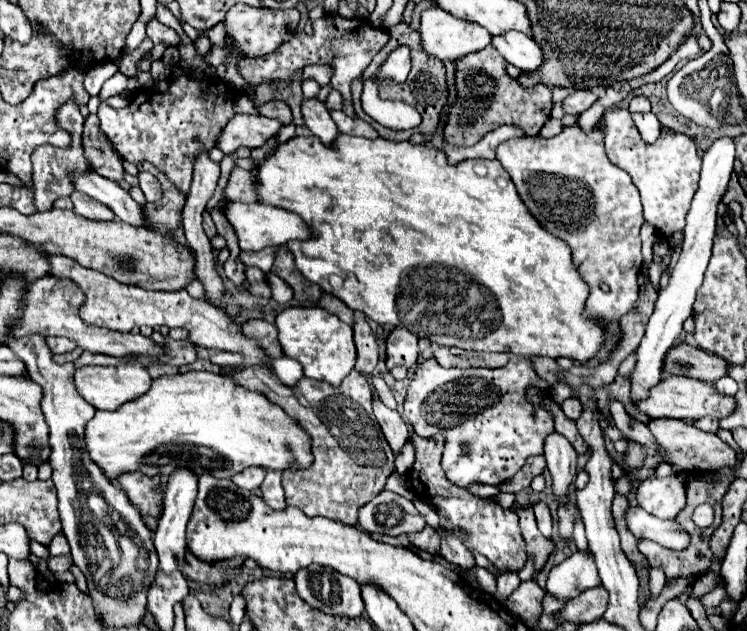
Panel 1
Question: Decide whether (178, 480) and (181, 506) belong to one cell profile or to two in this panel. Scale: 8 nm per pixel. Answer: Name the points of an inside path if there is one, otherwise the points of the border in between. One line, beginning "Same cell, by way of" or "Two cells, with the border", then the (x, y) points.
Same cell, by way of (184, 494)

